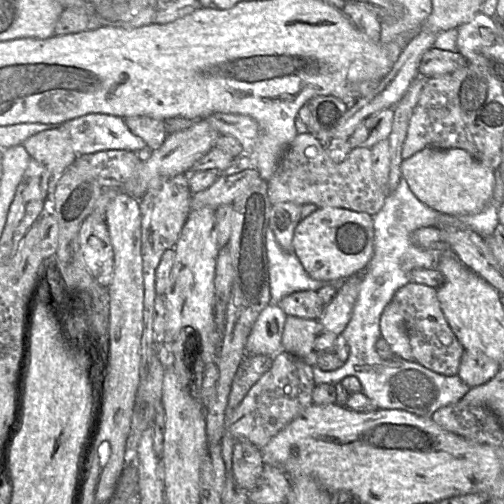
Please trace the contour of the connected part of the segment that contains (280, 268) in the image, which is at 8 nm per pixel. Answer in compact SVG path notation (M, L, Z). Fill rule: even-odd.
M268 220L268 230L266 233L266 250L267 250L267 260L268 260L269 287L270 287L270 295L272 302L278 303L283 297L292 294L294 292L308 291L308 290L317 292L319 289L321 289L326 285L334 284L337 285L337 287L339 288L341 282L328 282L311 278L305 271L302 264L299 262L296 255L293 253L293 251L292 252L286 251L279 246L269 226L269 220Z

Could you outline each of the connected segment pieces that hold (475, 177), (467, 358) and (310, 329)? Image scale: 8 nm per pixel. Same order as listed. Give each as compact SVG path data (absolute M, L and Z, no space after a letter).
M462 149L421 150L403 160L401 171L415 196L425 205L442 213L455 216L478 213L492 199L494 170Z
M464 350L457 375L470 388L475 388L493 379L501 367L481 351Z
M287 316L282 335L282 351L304 359L316 352L314 342L322 332L318 320Z

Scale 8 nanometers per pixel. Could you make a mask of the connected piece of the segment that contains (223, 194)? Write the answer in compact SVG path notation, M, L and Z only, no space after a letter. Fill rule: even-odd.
M247 169L237 174L221 174L213 185L206 190L192 196L190 209L197 210L203 207L217 209L222 205L232 205L234 200L246 191L249 187L257 183L261 178L257 169Z

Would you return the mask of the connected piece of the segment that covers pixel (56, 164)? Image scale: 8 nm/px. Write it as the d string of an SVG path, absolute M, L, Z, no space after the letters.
M61 129L37 133L22 145L30 157L44 164L54 177L61 177L79 156L73 148L70 134Z

